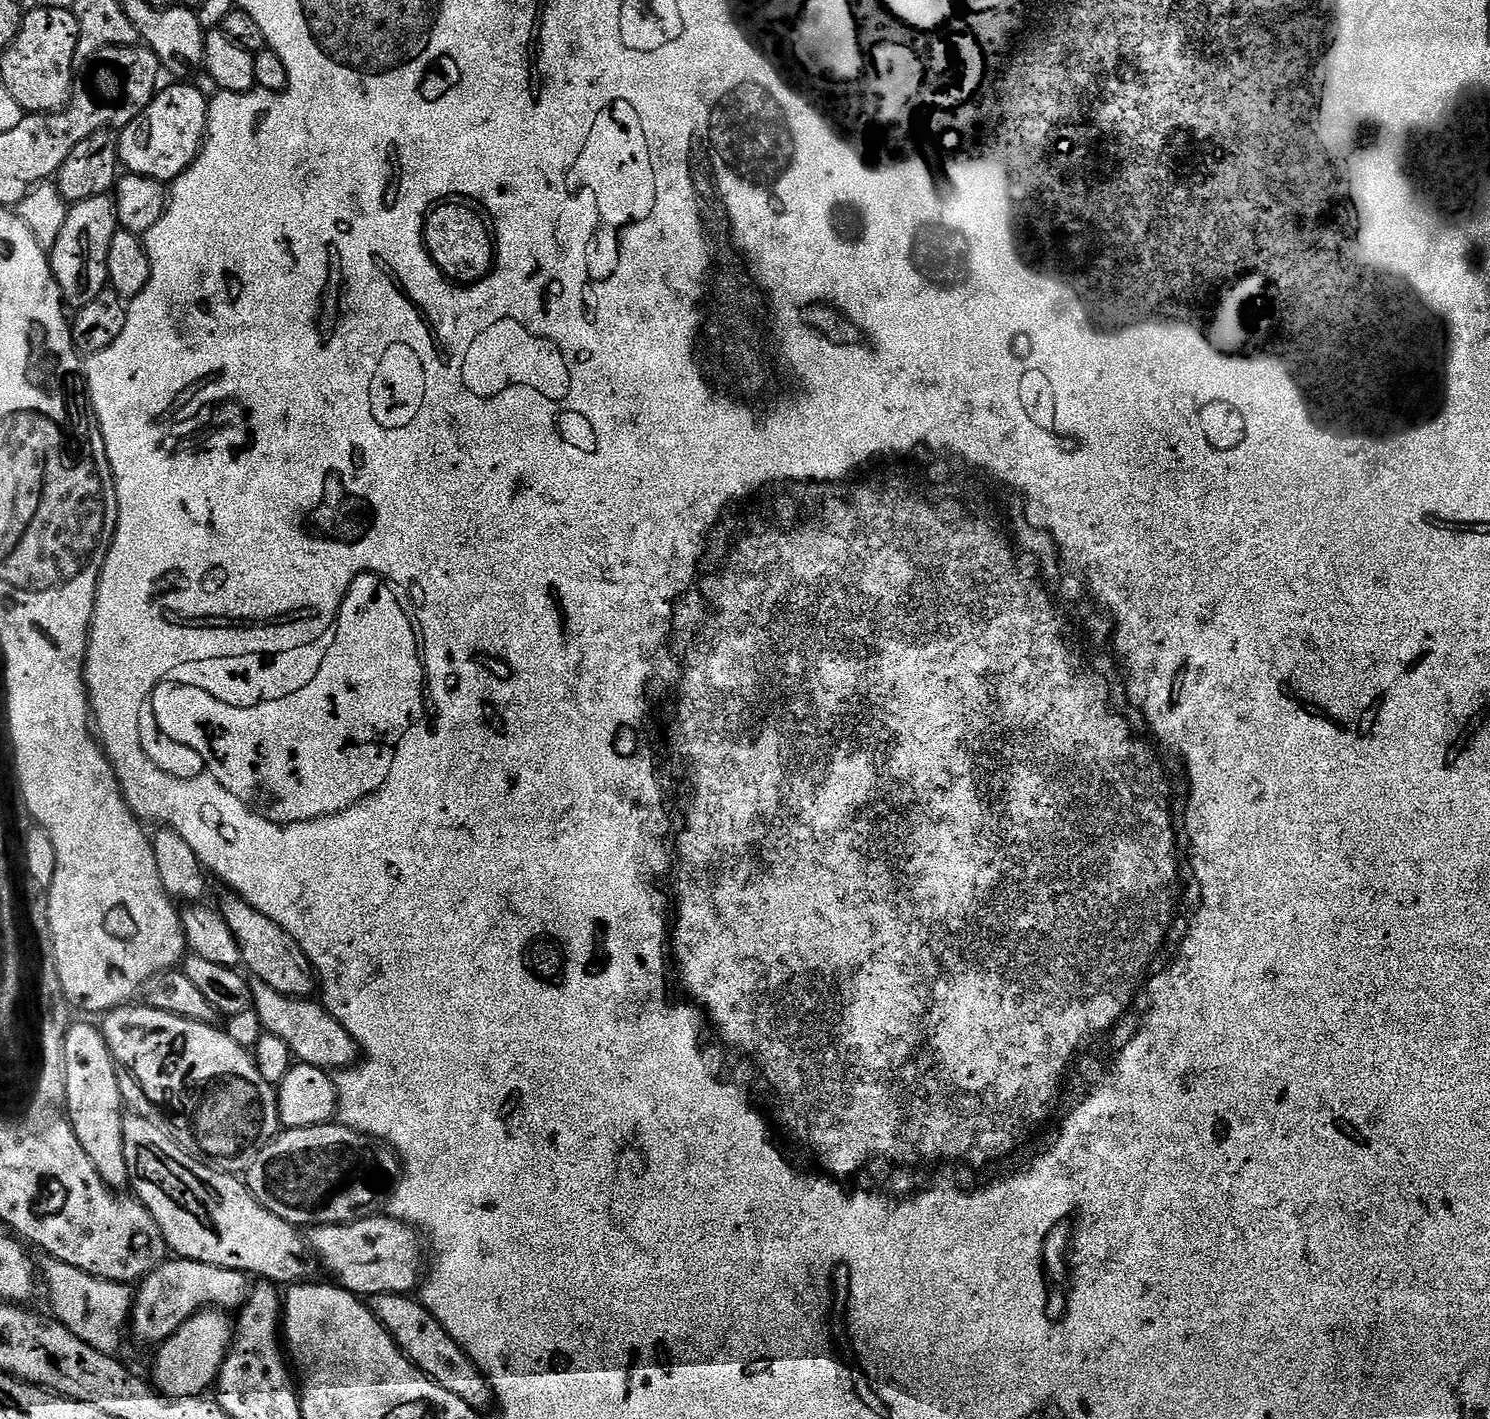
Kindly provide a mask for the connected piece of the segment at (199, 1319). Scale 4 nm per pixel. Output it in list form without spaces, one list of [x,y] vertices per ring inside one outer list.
[[[201,1310],[186,1321],[169,1340],[155,1349],[156,1365],[152,1368],[151,1383],[162,1396],[179,1398],[181,1396],[203,1397],[204,1392],[213,1387],[220,1377],[220,1368],[228,1357],[234,1339],[234,1328],[220,1310]]]

